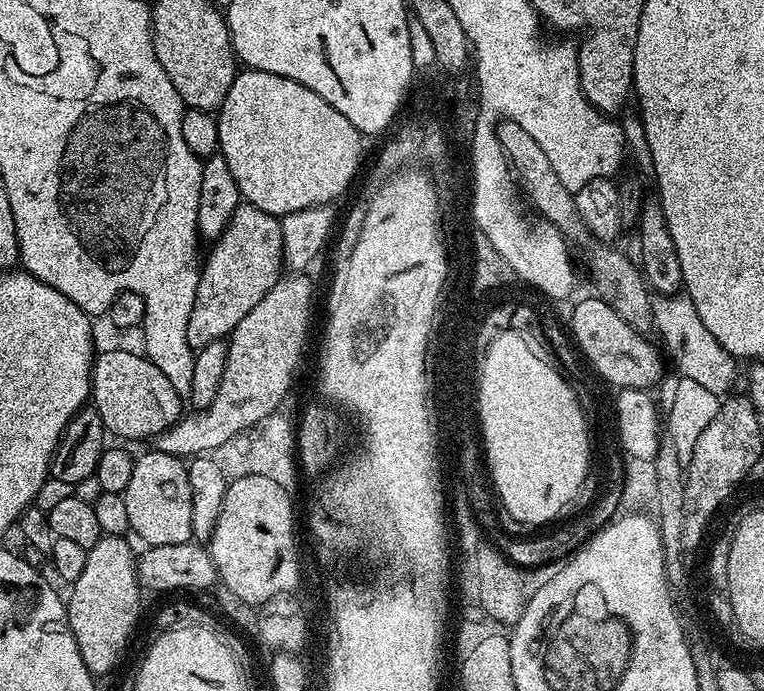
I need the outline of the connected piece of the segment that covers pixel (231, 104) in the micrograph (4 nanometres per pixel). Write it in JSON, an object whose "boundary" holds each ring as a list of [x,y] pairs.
{"boundary":[[[257,68],[237,71],[230,94],[226,94],[220,103],[216,125],[220,139],[219,155],[226,158],[226,166],[230,166],[234,182],[238,182],[241,197],[258,206],[258,210],[266,210],[266,214],[277,218],[315,204],[336,202],[351,186],[364,156],[362,134],[353,124],[346,122],[330,102],[318,98],[318,94],[305,84]]]}

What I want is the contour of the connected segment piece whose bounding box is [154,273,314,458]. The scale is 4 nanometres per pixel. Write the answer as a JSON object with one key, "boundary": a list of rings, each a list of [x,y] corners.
{"boundary":[[[295,273],[281,277],[262,301],[238,322],[238,326],[228,337],[227,360],[214,402],[207,410],[183,415],[174,426],[155,437],[154,446],[157,451],[181,458],[210,454],[226,440],[261,425],[264,418],[281,407],[280,402],[292,384],[293,372],[302,354],[312,314],[314,286],[307,276],[305,273]]]}

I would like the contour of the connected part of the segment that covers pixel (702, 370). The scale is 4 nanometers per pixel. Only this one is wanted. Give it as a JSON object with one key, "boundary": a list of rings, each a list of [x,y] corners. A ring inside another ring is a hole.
{"boundary":[[[657,295],[652,301],[652,312],[655,331],[660,331],[664,339],[663,351],[671,363],[672,360],[676,363],[677,373],[686,379],[693,379],[719,398],[727,397],[736,384],[738,361],[724,349],[718,338],[714,338],[714,334],[710,334],[710,330],[706,330],[706,325],[702,323],[702,318],[698,318],[698,310],[694,310],[694,302],[690,302],[688,295]]]}

